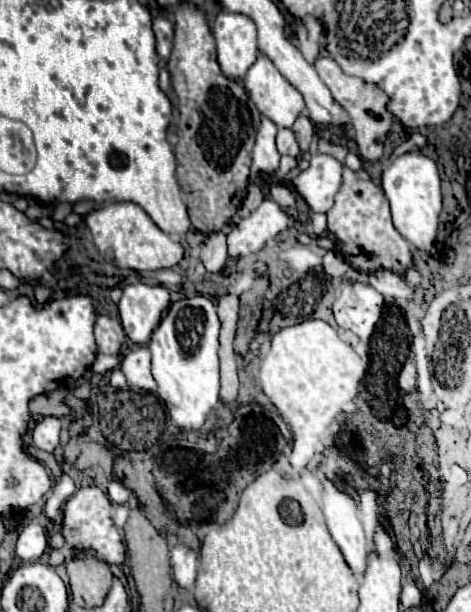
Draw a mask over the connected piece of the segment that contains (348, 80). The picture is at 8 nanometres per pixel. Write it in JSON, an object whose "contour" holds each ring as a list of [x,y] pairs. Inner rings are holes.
{"contour":[[[320,56],[314,64],[318,76],[322,78],[322,82],[330,88],[334,100],[346,110],[346,114],[350,116],[350,122],[356,130],[356,142],[358,142],[358,150],[360,156],[368,162],[376,162],[384,156],[384,148],[386,142],[392,134],[392,126],[394,126],[394,114],[388,110],[390,104],[390,96],[382,90],[382,86],[378,84],[370,84],[370,82],[362,82],[362,78],[344,74],[342,68],[338,66],[338,62],[334,62],[334,58],[330,56]]]}

